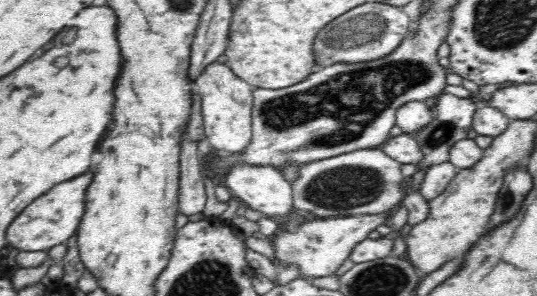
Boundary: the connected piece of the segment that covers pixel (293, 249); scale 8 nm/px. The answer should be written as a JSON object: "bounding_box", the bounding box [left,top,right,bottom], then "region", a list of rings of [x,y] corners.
{"bounding_box":[271,207,395,280],"region":[[[392,207],[376,214],[343,215],[342,217],[315,218],[313,221],[298,223],[298,230],[290,233],[284,227],[282,232],[273,236],[271,241],[277,256],[283,261],[282,270],[286,265],[294,263],[300,267],[301,278],[308,280],[318,276],[330,276],[336,269],[349,258],[353,246],[366,239],[369,232],[387,224],[390,216],[395,212]]]}

